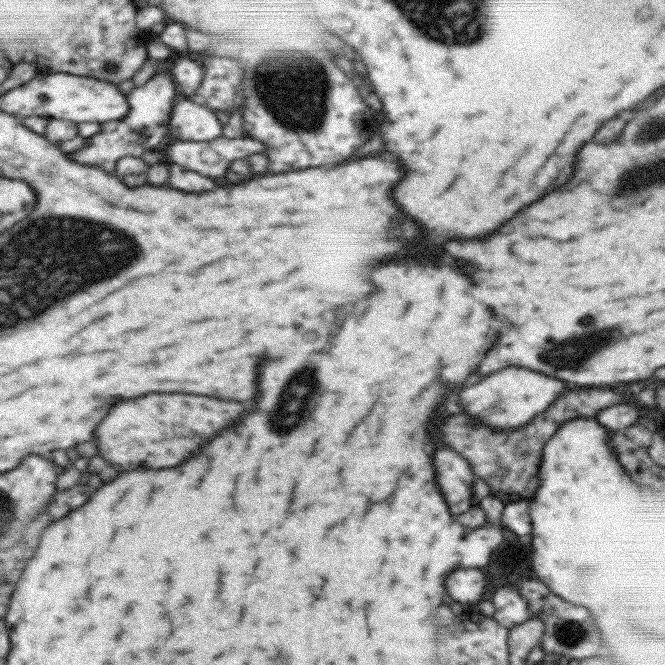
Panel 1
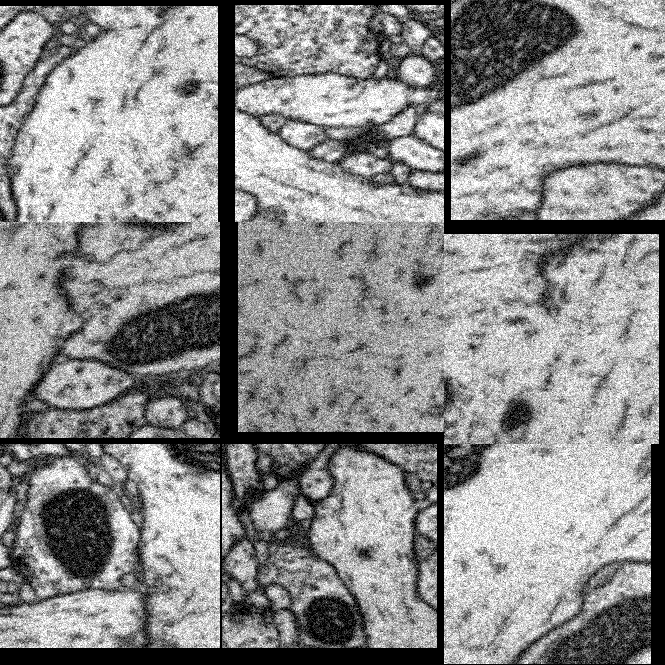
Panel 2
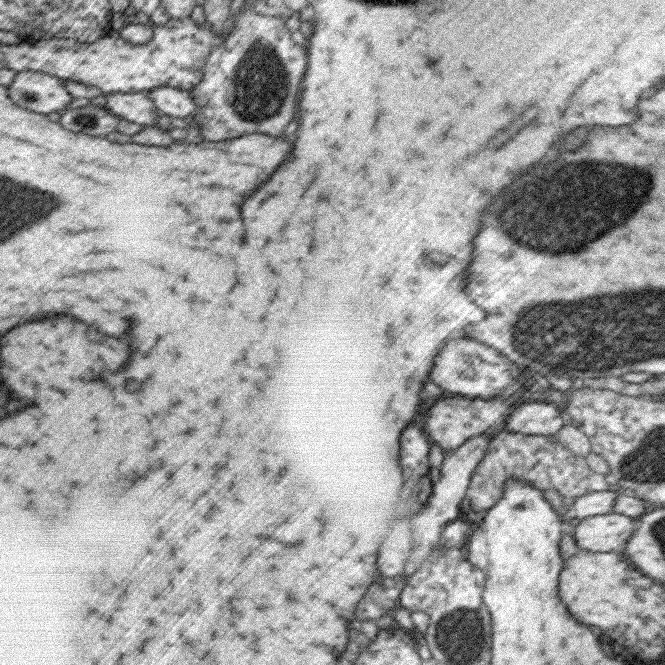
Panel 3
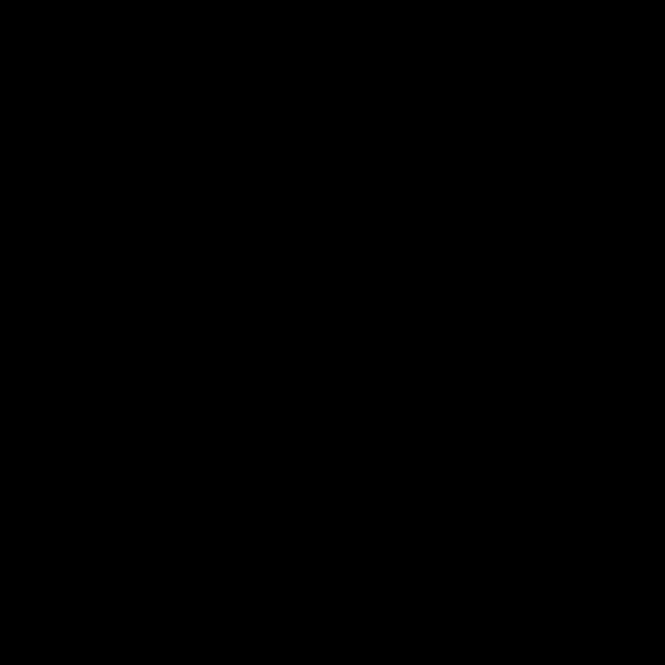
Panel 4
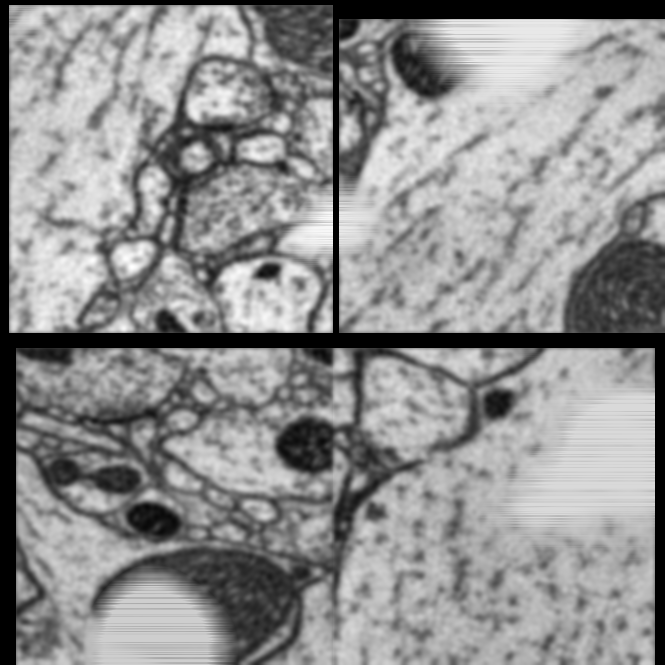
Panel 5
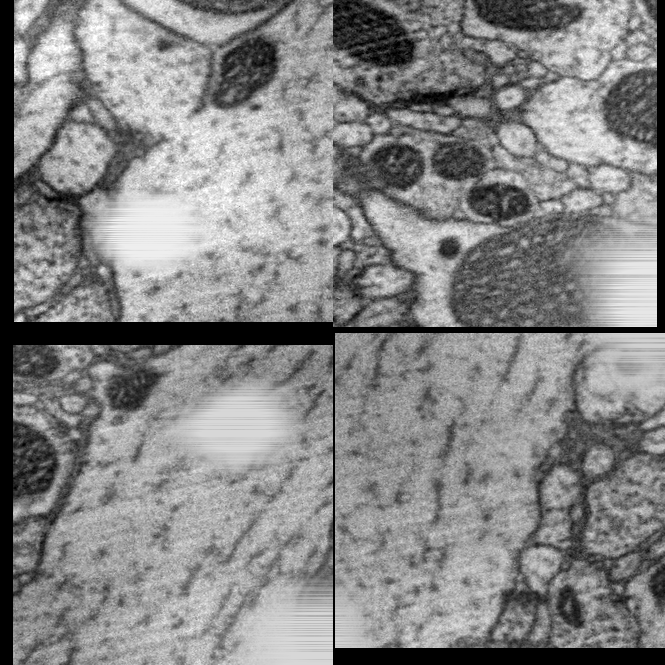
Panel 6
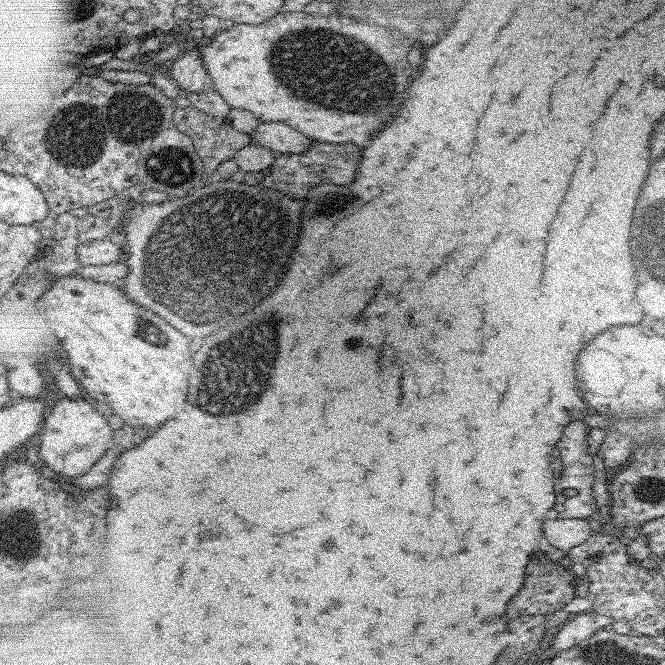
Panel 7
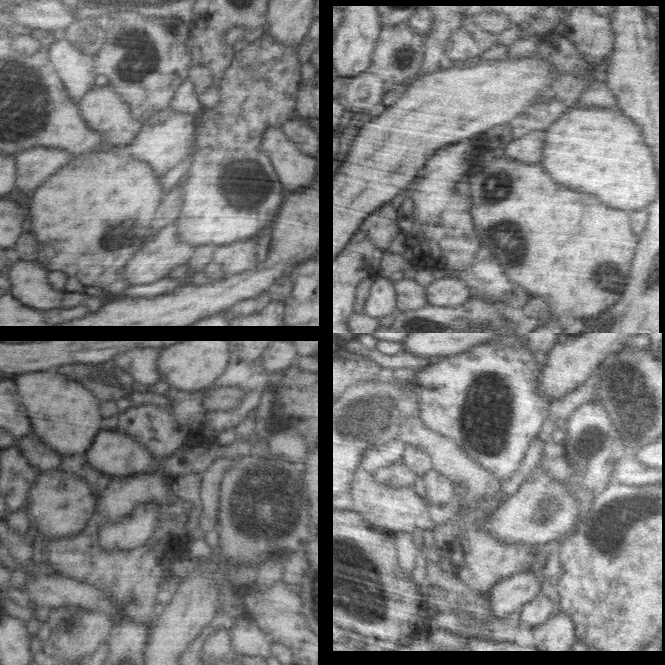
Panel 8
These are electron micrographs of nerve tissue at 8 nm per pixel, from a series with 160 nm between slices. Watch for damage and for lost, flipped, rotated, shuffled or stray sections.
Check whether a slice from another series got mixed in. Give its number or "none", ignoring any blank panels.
8

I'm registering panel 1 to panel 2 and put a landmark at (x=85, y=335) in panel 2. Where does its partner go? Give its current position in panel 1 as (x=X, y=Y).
(x=530, y=341)

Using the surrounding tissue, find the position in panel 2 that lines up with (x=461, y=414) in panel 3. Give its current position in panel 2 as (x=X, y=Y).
(x=82, y=428)

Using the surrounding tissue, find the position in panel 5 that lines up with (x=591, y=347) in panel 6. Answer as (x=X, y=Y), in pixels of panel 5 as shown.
(x=209, y=50)

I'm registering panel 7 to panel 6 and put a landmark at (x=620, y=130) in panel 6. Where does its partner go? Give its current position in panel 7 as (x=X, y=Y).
(x=290, y=86)

